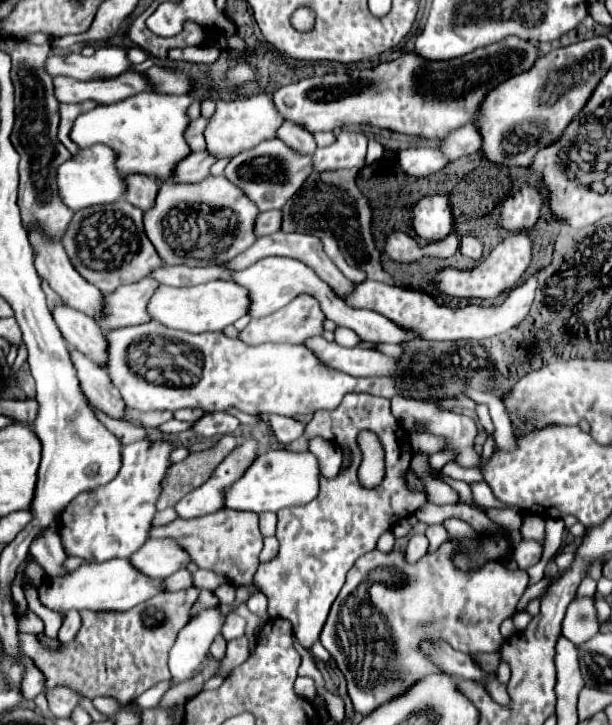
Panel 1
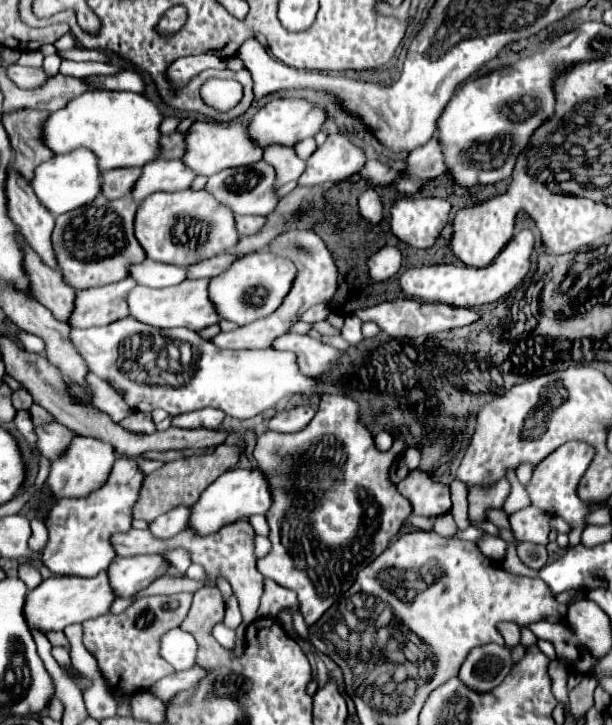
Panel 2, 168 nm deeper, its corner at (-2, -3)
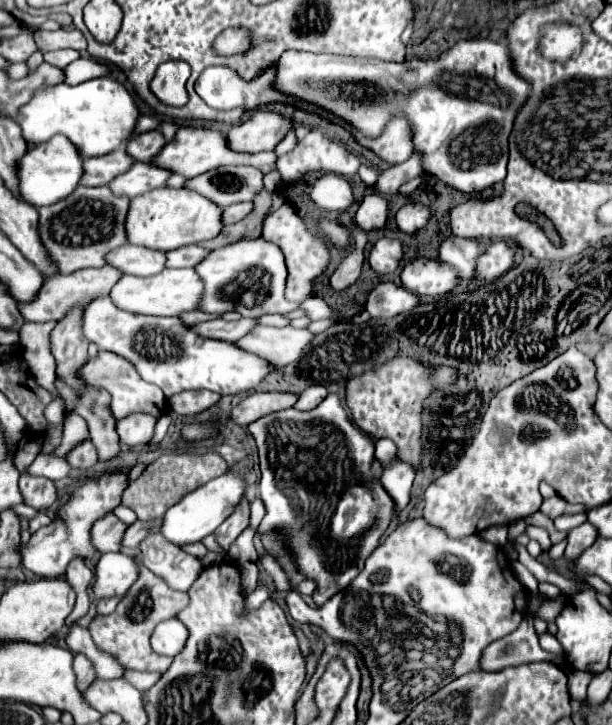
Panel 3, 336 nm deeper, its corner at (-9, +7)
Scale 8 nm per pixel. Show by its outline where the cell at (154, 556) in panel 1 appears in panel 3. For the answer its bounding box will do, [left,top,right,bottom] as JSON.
[94,552,140,598]

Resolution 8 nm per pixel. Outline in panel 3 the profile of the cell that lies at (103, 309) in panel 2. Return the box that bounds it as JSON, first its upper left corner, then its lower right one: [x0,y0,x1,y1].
[20,268,122,322]

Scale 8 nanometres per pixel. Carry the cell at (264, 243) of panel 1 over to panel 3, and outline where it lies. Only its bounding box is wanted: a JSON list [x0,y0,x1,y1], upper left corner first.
[166,246,210,268]

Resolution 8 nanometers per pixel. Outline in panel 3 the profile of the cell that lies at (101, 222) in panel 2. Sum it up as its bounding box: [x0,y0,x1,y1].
[40,186,130,274]

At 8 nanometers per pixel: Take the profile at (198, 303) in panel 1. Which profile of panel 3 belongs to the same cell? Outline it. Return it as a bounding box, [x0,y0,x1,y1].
[112,268,202,316]

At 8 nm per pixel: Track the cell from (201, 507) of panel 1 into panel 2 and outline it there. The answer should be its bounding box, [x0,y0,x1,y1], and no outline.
[149,506,187,540]

